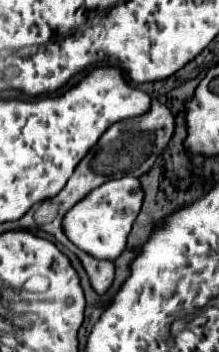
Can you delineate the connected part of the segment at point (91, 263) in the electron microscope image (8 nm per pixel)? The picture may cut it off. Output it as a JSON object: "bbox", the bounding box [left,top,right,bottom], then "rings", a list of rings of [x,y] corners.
{"bbox":[72,246,114,294],"rings":[[[74,246],[72,252],[80,258],[86,274],[90,276],[90,282],[92,282],[94,290],[96,290],[98,294],[104,294],[104,292],[110,288],[112,280],[114,280],[114,262],[112,262],[112,260],[94,258],[94,256],[86,254],[84,250],[80,250],[78,246]]]}

